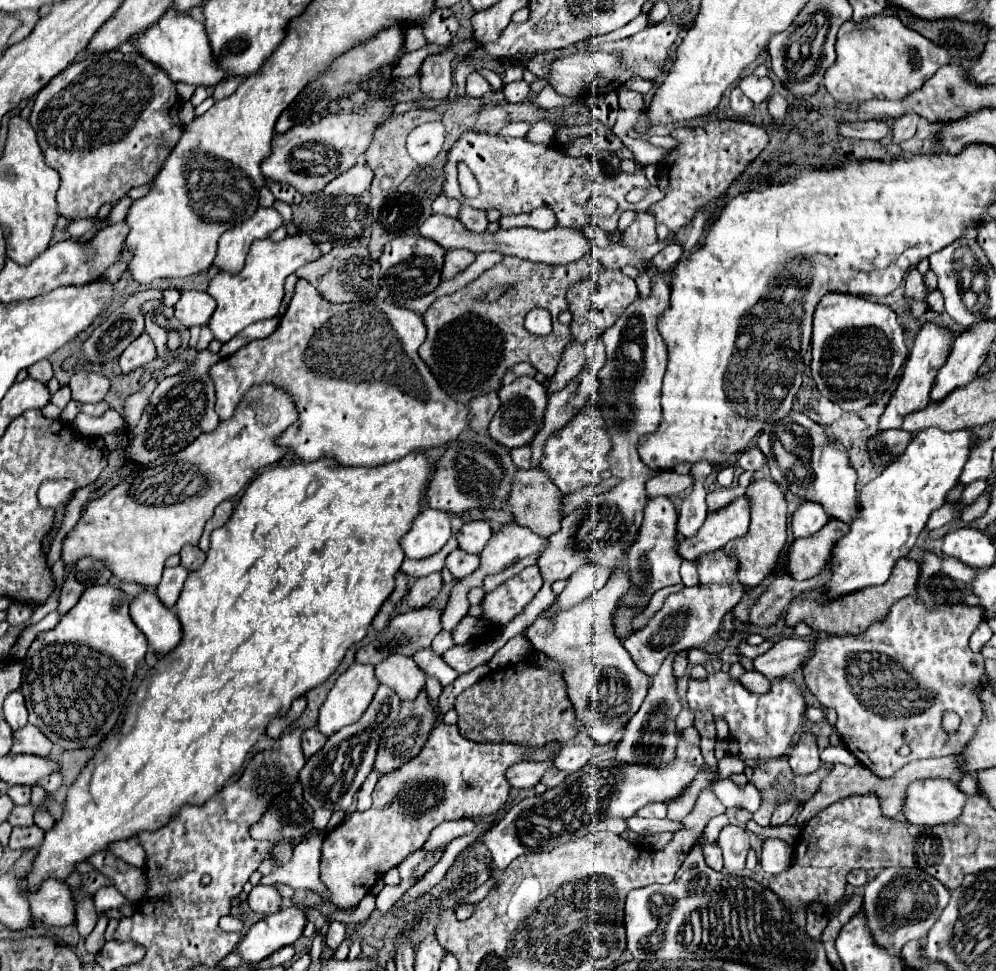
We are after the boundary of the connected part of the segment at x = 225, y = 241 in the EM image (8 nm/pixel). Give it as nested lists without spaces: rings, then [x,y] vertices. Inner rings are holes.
[[[260,206],[254,212],[254,216],[230,228],[230,232],[222,234],[218,242],[218,254],[216,254],[214,266],[228,272],[242,270],[250,244],[258,238],[268,238],[268,234],[274,232],[280,224],[282,224],[282,216],[274,206],[270,208]]]

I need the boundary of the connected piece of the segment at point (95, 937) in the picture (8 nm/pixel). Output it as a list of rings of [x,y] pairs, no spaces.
[[[100,914],[98,916],[98,922],[96,922],[96,928],[86,936],[86,950],[92,952],[92,954],[98,954],[102,944],[106,942],[104,940],[104,932],[106,932],[106,926],[108,926],[108,916],[106,914]]]

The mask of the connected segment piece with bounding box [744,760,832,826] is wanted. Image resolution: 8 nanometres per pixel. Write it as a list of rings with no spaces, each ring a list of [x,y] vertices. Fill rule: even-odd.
[[[762,760],[756,768],[746,766],[744,774],[748,781],[754,784],[762,795],[762,804],[760,804],[758,812],[754,812],[754,822],[760,824],[760,826],[768,826],[774,808],[778,808],[778,804],[784,804],[786,800],[794,800],[794,802],[798,802],[798,804],[802,806],[802,804],[804,804],[806,800],[810,800],[810,796],[820,788],[822,780],[828,776],[830,770],[832,770],[832,766],[826,768],[826,764],[820,764],[818,772],[814,772],[814,774],[796,776],[796,774],[790,770],[790,766],[788,766],[786,760]]]

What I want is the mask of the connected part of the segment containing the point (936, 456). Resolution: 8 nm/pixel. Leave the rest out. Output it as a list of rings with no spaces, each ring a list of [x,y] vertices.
[[[968,428],[954,432],[922,430],[896,462],[862,488],[858,498],[860,514],[850,524],[850,532],[834,546],[832,576],[826,582],[824,598],[838,598],[888,580],[894,562],[914,548],[928,516],[946,502],[948,492],[958,484],[976,440]]]

